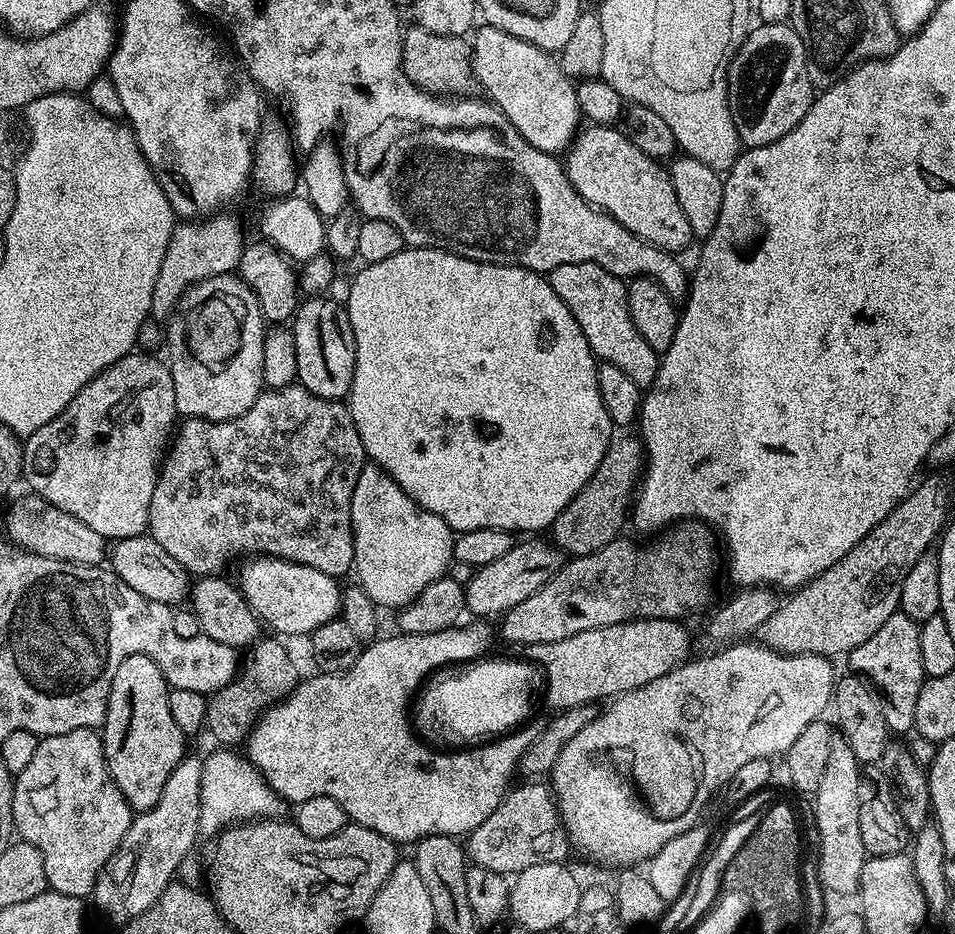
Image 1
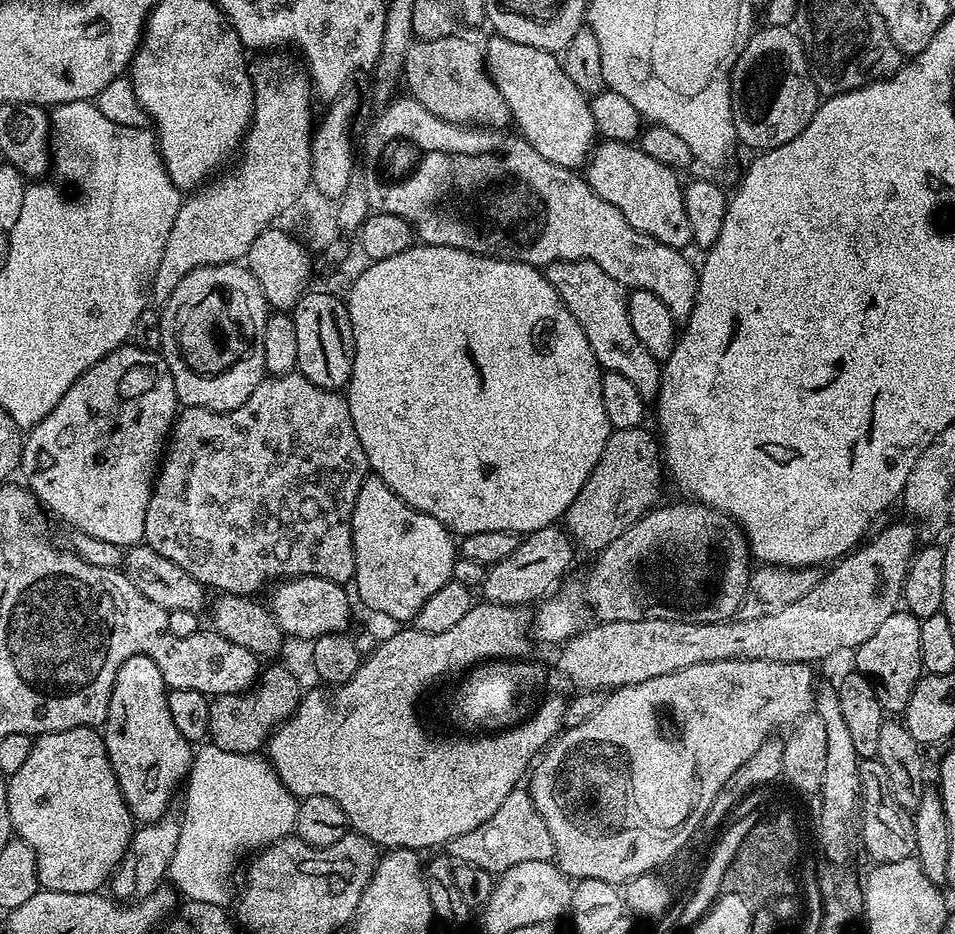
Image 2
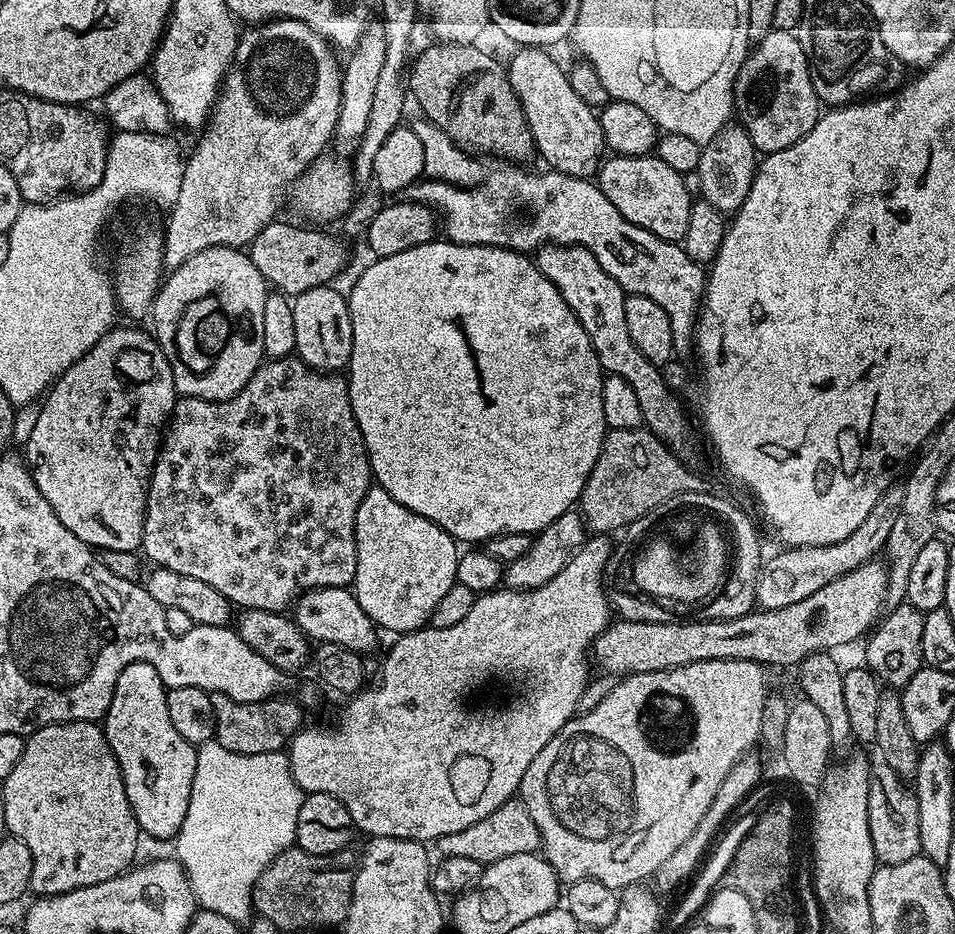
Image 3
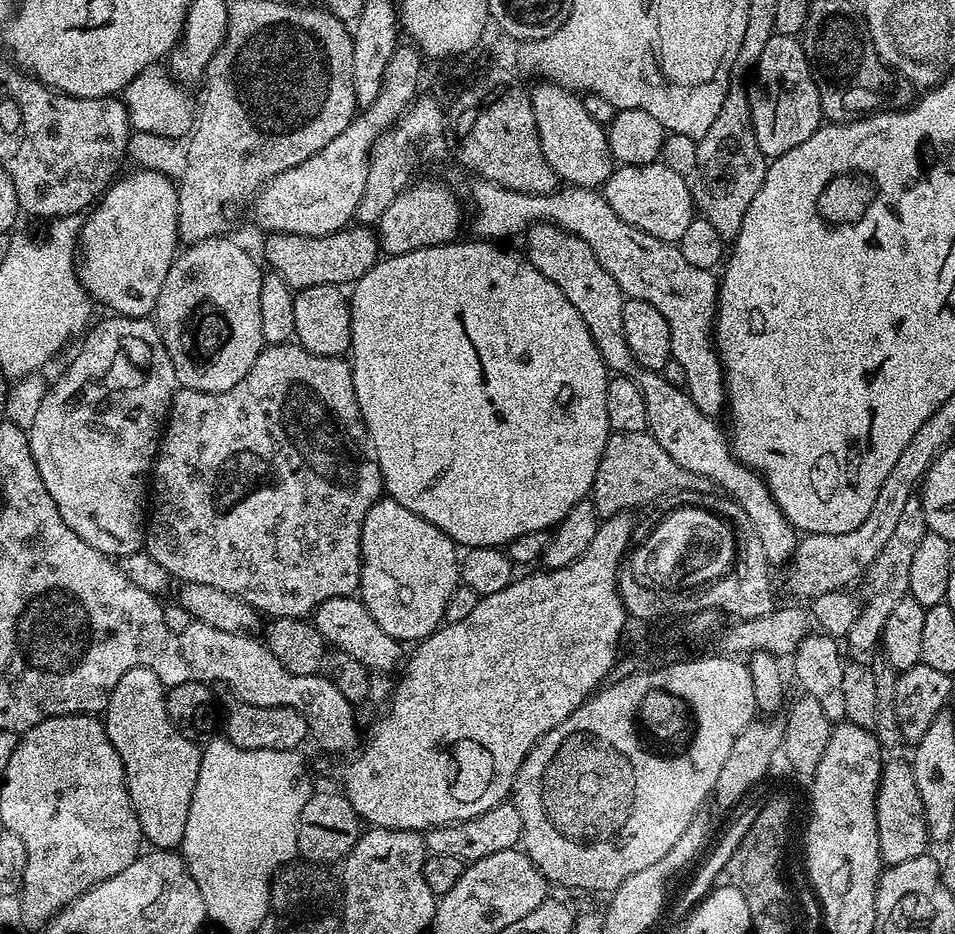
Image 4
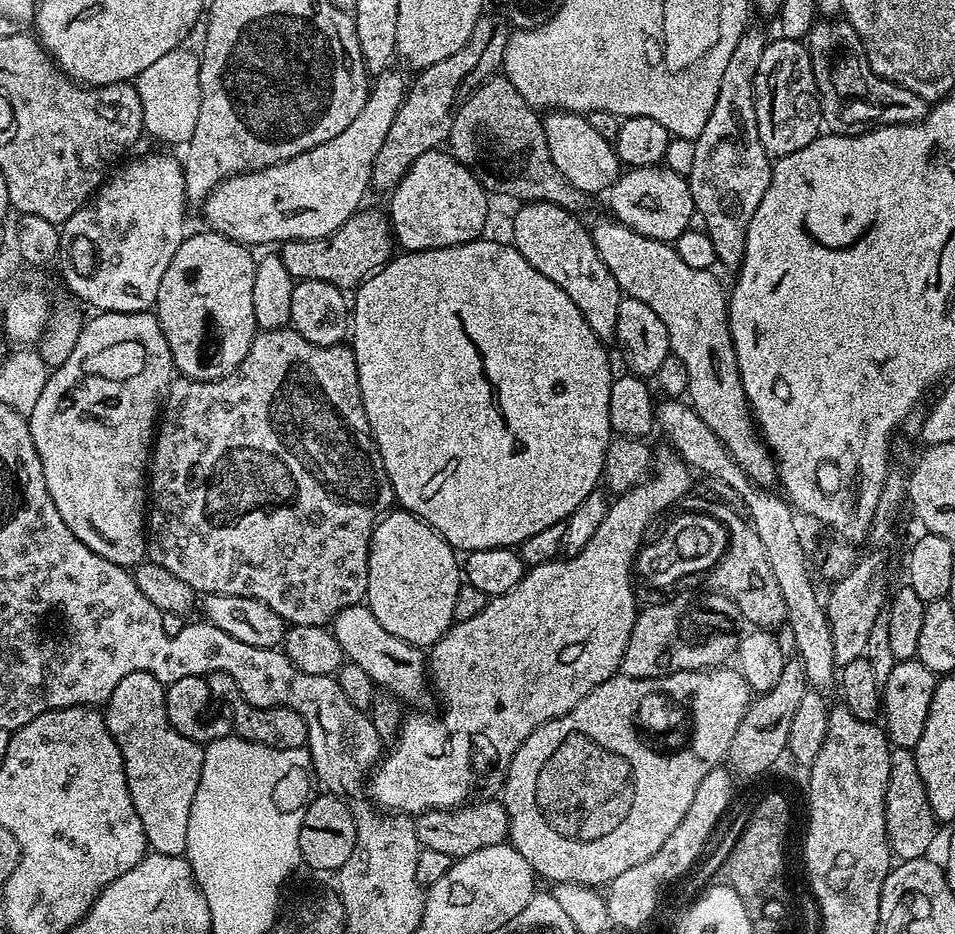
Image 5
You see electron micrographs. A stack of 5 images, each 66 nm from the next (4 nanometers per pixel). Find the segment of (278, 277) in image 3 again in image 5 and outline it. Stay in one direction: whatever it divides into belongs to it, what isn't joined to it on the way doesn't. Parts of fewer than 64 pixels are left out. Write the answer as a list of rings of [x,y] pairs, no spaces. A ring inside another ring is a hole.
[[[356,211],[331,236],[281,243],[278,255],[282,258],[282,266],[290,270],[293,281],[321,280],[341,290],[355,289],[373,272],[383,268],[394,255],[392,225],[389,217],[380,212]]]

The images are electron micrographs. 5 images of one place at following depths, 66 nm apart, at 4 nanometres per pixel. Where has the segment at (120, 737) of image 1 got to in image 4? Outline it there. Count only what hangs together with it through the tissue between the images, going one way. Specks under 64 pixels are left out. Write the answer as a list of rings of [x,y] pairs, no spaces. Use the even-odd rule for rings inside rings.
[[[149,668],[126,670],[126,674],[118,678],[118,686],[114,686],[108,695],[108,706],[102,713],[102,719],[114,750],[118,750],[118,758],[122,758],[126,786],[140,823],[141,837],[147,843],[149,840],[152,843],[149,845],[156,850],[179,849],[186,834],[186,818],[190,818],[190,802],[194,798],[194,786],[198,782],[202,748],[197,741],[184,735],[168,717],[165,684]]]

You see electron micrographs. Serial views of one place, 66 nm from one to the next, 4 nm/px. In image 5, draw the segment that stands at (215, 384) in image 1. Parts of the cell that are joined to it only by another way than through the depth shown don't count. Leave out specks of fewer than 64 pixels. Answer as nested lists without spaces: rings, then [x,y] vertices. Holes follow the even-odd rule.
[[[213,230],[185,235],[178,254],[170,258],[166,274],[162,274],[162,286],[158,286],[158,298],[154,315],[172,355],[172,367],[181,377],[189,380],[221,380],[230,375],[246,358],[253,338],[257,334],[254,316],[254,270],[257,257],[251,256],[245,245]]]

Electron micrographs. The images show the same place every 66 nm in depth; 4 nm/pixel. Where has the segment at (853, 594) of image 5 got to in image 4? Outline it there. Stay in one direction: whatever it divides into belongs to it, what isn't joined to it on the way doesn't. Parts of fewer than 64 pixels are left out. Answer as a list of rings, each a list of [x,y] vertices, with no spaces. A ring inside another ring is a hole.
[[[912,499],[906,502],[902,509],[902,515],[897,523],[896,529],[891,532],[890,539],[886,541],[886,546],[882,546],[882,554],[874,558],[874,562],[869,566],[866,575],[863,577],[864,600],[860,604],[860,613],[850,626],[846,643],[856,652],[868,652],[872,647],[880,644],[880,636],[886,626],[886,618],[902,602],[902,598],[908,595],[908,583],[910,582],[910,562],[914,559],[914,553],[922,543],[922,538],[928,533],[926,518],[923,516],[923,506],[919,499]]]

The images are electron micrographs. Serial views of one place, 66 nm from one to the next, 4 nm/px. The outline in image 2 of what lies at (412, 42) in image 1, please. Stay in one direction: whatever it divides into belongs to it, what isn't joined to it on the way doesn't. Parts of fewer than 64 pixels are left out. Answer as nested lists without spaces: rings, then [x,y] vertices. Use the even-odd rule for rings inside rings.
[[[453,34],[450,36],[443,36],[442,38],[434,38],[433,40],[416,40],[410,46],[410,50],[406,54],[404,59],[404,74],[402,77],[403,83],[408,84],[408,90],[406,90],[407,95],[412,97],[417,102],[419,102],[422,107],[425,107],[426,110],[430,111],[431,114],[436,115],[440,119],[448,120],[452,124],[458,124],[463,126],[483,126],[485,129],[503,129],[504,123],[509,123],[510,117],[508,115],[508,107],[506,102],[502,98],[502,94],[498,90],[498,86],[493,82],[492,75],[488,72],[488,65],[486,63],[485,53],[482,51],[481,45],[480,48],[472,40],[467,40],[466,37],[460,36],[461,34]]]

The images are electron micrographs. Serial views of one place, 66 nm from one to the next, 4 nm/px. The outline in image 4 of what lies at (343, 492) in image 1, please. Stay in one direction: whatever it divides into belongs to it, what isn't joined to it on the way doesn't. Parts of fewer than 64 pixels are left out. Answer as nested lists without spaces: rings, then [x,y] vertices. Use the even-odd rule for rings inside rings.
[[[298,342],[270,344],[261,350],[258,354],[258,358],[254,358],[254,366],[250,366],[246,378],[242,378],[242,382],[238,382],[236,386],[230,386],[230,390],[222,390],[221,392],[199,392],[198,390],[190,390],[189,388],[180,388],[176,395],[173,396],[172,405],[168,407],[168,418],[160,437],[160,447],[156,450],[154,475],[150,480],[151,512],[146,520],[144,548],[150,554],[150,558],[154,558],[154,562],[166,566],[169,577],[176,579],[177,576],[177,581],[186,584],[202,582],[205,586],[214,586],[218,590],[226,590],[226,594],[234,594],[238,598],[242,598],[247,604],[254,606],[257,612],[268,618],[275,618],[277,616],[299,616],[301,618],[308,618],[315,613],[319,604],[326,602],[330,598],[350,596],[359,593],[360,575],[362,574],[362,566],[360,565],[362,522],[366,518],[366,514],[370,508],[376,504],[377,500],[381,499],[383,492],[384,479],[382,478],[380,467],[376,461],[376,451],[368,437],[368,431],[364,425],[364,419],[362,418],[362,410],[358,406],[358,398],[354,394],[354,378],[352,377],[351,363],[349,363],[344,356],[319,356],[318,354],[310,354],[310,350],[306,350]]]

